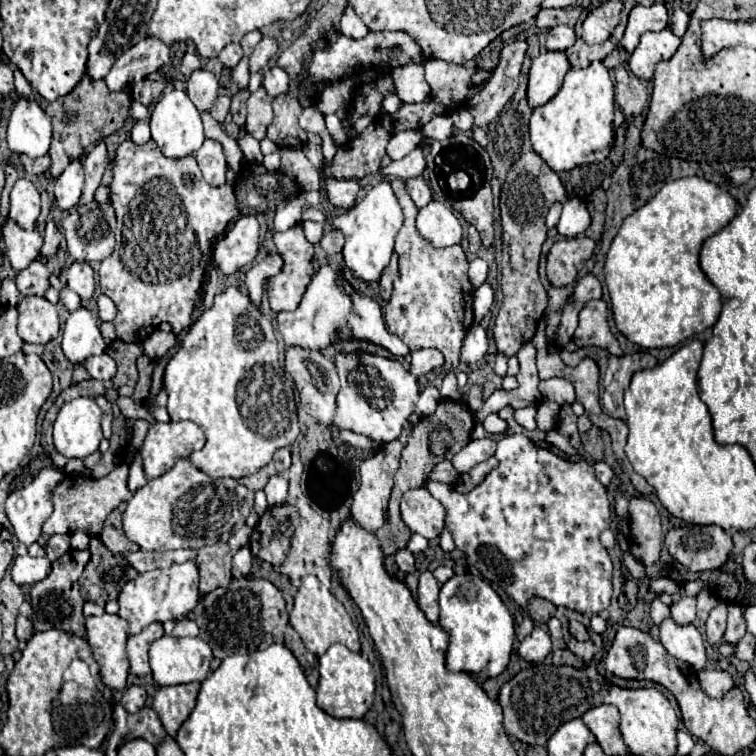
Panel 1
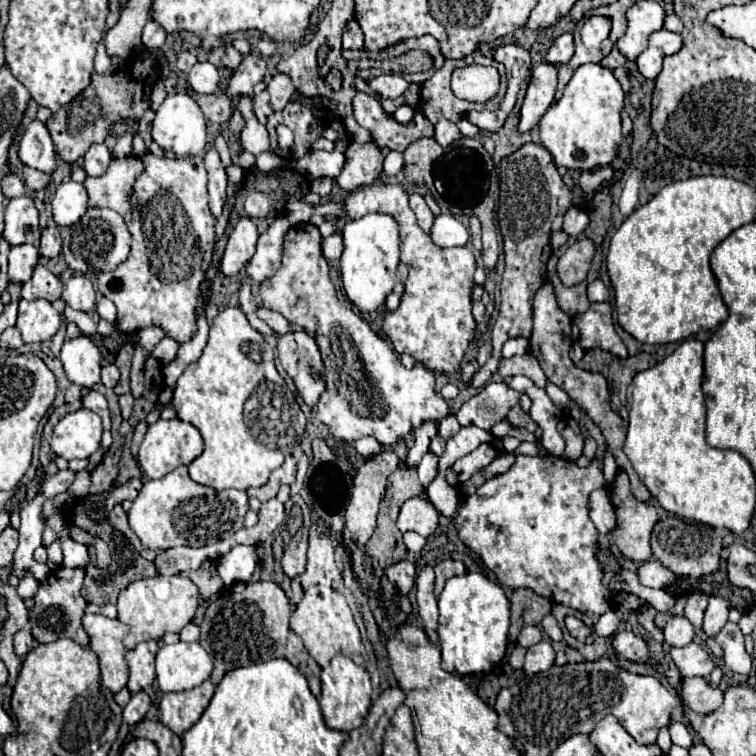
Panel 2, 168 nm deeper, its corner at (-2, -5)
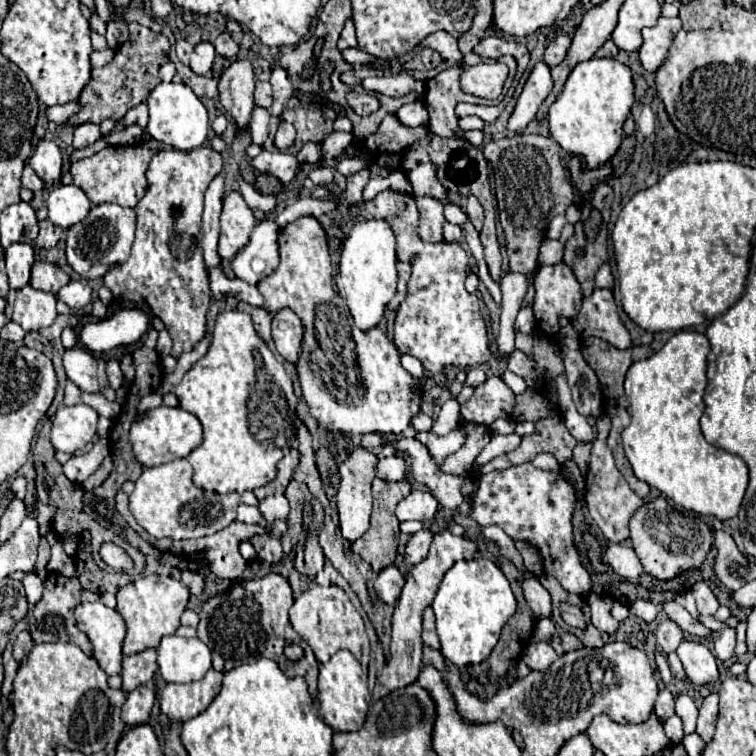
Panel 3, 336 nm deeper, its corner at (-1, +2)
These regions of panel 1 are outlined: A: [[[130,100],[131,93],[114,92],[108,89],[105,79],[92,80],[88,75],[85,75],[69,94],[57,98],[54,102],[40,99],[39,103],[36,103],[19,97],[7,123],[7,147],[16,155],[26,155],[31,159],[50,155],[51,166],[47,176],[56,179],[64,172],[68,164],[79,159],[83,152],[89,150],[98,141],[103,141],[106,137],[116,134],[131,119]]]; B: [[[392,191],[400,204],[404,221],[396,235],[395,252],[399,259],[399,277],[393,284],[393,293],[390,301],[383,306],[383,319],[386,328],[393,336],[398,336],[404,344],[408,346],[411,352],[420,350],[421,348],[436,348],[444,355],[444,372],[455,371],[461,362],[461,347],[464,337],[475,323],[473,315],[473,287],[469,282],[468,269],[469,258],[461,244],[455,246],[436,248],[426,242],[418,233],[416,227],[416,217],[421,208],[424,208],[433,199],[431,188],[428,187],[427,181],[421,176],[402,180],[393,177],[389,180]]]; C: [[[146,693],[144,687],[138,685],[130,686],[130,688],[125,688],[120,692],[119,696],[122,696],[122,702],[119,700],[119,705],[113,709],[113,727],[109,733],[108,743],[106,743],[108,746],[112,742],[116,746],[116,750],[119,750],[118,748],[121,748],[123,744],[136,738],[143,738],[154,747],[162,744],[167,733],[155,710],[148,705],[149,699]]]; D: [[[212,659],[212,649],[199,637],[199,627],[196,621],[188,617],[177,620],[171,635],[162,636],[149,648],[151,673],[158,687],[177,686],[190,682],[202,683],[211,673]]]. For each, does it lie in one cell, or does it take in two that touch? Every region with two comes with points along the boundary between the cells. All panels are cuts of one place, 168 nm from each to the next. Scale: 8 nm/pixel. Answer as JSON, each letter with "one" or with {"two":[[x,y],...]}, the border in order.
{"A":{"two":[[39,103],[39,107],[50,118],[51,123],[52,137],[49,145],[49,154]]},"B":{"two":[[405,181],[407,194],[418,211]]},"C":{"two":[[119,705],[130,713],[135,713],[148,705]]},"D":{"two":[[171,635],[185,636],[198,637]]}}

